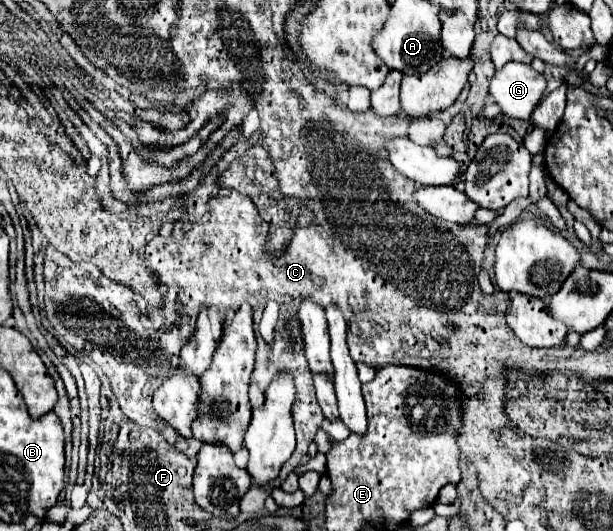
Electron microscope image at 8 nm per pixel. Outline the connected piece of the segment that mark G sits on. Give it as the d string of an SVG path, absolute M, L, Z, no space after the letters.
M507 63L503 69L495 71L489 85L489 95L501 107L501 113L527 123L543 91L543 75L525 63Z

